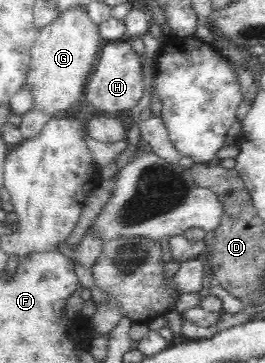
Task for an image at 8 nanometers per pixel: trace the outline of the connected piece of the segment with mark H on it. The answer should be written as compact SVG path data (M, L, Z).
M129 40L105 42L85 84L86 102L108 115L134 108L144 94L143 57L130 47Z

